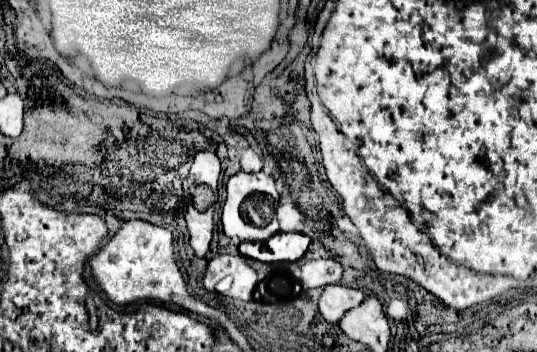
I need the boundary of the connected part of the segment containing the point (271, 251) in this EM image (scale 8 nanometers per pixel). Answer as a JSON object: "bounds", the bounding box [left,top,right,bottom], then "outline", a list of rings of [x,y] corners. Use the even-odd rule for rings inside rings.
{"bounds":[239,233,309,263],"outline":[[[275,233],[275,237],[259,243],[245,241],[239,243],[239,253],[249,259],[257,259],[263,263],[275,261],[297,261],[305,255],[309,247],[309,237],[303,233]]]}

